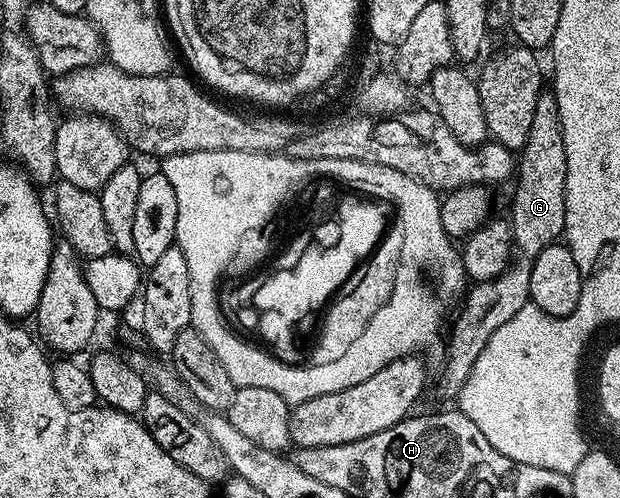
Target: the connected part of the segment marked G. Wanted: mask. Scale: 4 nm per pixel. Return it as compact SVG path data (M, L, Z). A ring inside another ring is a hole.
M541 92L534 107L530 135L518 153L518 180L515 185L516 194L512 197L510 216L514 260L502 275L489 281L477 281L471 286L473 289L469 291L452 325L452 334L446 337L448 358L440 373L440 393L444 397L455 398L459 394L470 375L470 367L474 367L482 347L486 347L490 341L490 335L494 335L502 323L514 319L514 315L518 315L518 311L529 304L532 261L546 247L557 244L563 238L566 223L566 143L562 139L562 123L555 92Z

